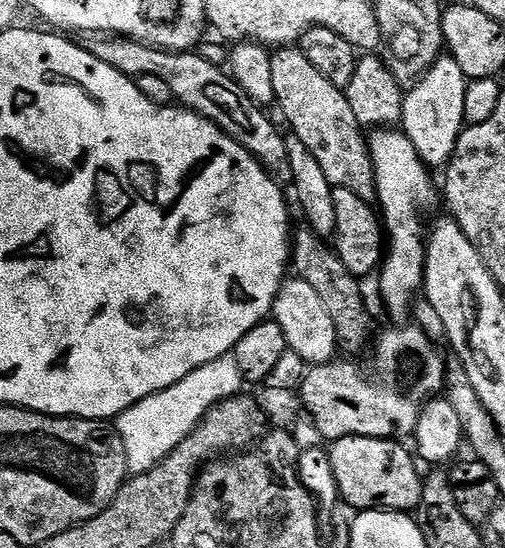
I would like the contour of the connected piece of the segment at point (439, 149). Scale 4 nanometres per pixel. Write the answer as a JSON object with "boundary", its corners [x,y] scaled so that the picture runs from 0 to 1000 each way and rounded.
{"boundary":[[[877,100],[834,146],[804,168],[796,197],[794,237],[816,255],[846,307],[877,307],[901,276],[907,250],[921,234],[919,190],[929,146],[899,104]]]}

